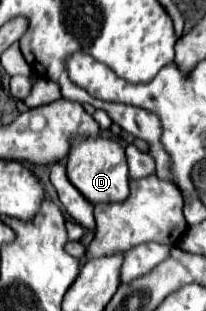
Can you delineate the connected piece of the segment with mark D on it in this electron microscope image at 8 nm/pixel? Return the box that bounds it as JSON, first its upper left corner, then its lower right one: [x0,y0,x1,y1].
[66,137,128,205]

